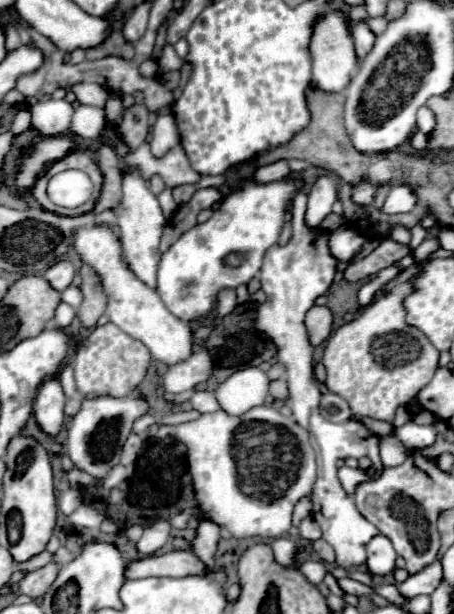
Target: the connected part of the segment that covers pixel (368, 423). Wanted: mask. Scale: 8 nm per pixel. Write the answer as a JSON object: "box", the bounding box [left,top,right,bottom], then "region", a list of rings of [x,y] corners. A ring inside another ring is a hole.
{"box":[353,417,393,437],"region":[[[353,417],[355,421],[361,421],[369,431],[373,431],[375,435],[379,437],[385,437],[385,435],[391,435],[393,433],[393,425],[391,423],[385,423],[385,421],[375,421],[371,417],[365,417],[365,419],[359,419],[359,417]]]}

